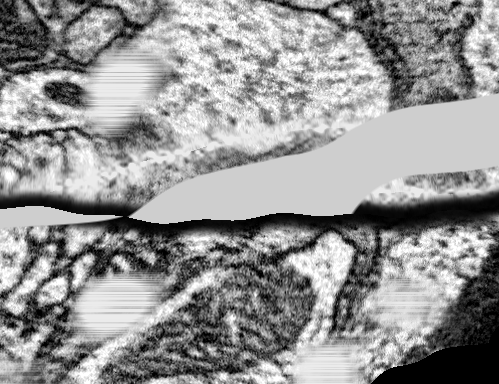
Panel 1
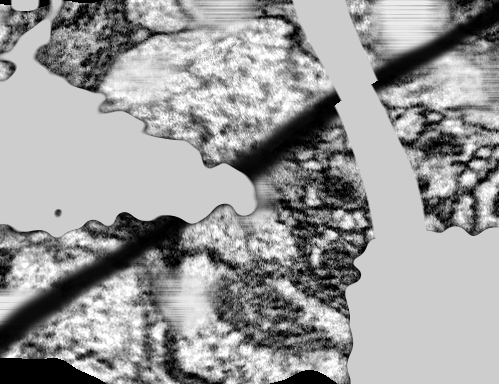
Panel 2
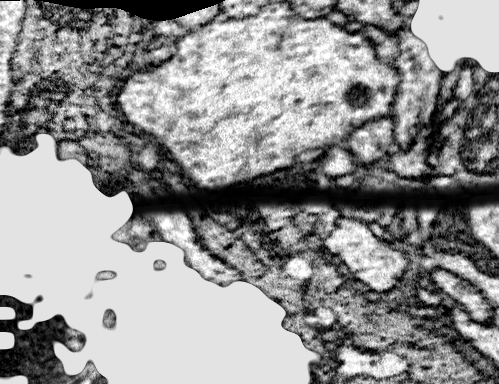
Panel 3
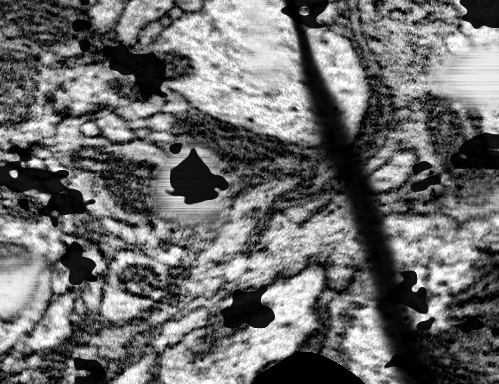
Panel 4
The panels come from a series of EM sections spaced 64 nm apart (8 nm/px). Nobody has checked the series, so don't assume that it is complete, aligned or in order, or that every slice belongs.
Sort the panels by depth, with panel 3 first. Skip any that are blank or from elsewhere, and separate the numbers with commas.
3, 4, 2, 1

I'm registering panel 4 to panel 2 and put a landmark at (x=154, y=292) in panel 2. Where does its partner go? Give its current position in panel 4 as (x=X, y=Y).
(x=355, y=284)

